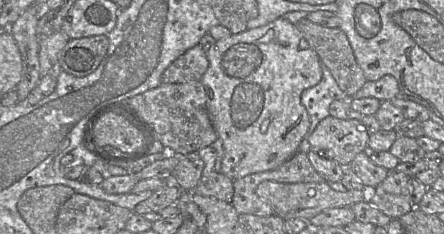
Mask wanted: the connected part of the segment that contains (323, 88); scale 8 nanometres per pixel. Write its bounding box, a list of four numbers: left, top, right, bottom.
[301,65,351,135]

